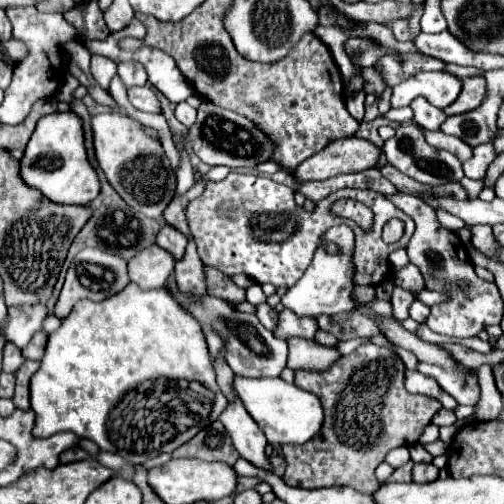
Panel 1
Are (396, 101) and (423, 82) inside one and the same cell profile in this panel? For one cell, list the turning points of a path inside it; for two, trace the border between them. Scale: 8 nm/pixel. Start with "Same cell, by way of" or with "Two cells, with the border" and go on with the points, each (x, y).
Same cell, by way of (408, 89)

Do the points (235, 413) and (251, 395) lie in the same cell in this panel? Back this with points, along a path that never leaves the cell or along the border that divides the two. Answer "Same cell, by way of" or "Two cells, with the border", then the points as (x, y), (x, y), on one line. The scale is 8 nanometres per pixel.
Two cells, with the border (237, 394), (245, 405), (246, 411), (253, 418), (254, 423), (257, 423), (258, 427), (265, 433), (268, 443)

